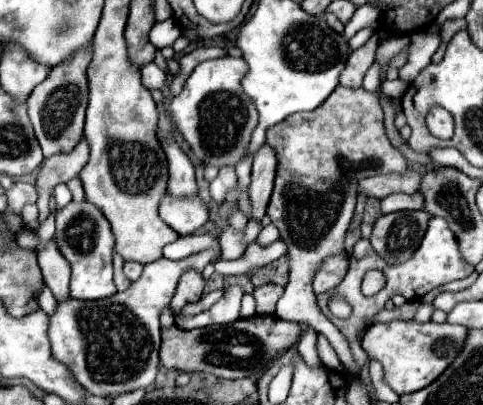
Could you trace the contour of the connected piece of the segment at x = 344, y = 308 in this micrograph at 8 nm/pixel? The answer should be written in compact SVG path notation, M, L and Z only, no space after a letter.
M333 296L329 302L329 308L335 316L349 316L351 314L351 306L341 296Z

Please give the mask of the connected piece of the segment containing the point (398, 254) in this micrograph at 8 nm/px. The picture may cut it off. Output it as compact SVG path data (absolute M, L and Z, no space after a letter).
M425 210L393 212L377 218L371 234L373 250L389 264L407 260L423 240L429 214Z

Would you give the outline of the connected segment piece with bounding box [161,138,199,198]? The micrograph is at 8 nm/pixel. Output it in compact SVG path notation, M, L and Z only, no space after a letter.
M163 140L163 150L167 154L169 160L169 186L167 192L171 192L171 196L195 196L199 192L197 182L195 182L195 170L191 160L185 156L185 152L181 150L181 146L173 140Z

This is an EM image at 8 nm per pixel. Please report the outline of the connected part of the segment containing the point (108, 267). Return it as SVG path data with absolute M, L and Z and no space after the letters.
M83 200L83 202L71 202L63 210L59 210L55 222L57 222L57 232L55 232L57 244L69 246L69 250L65 250L65 258L71 264L71 298L99 300L115 294L117 288L113 284L113 264L111 264L111 252L115 240L107 218L93 204Z

